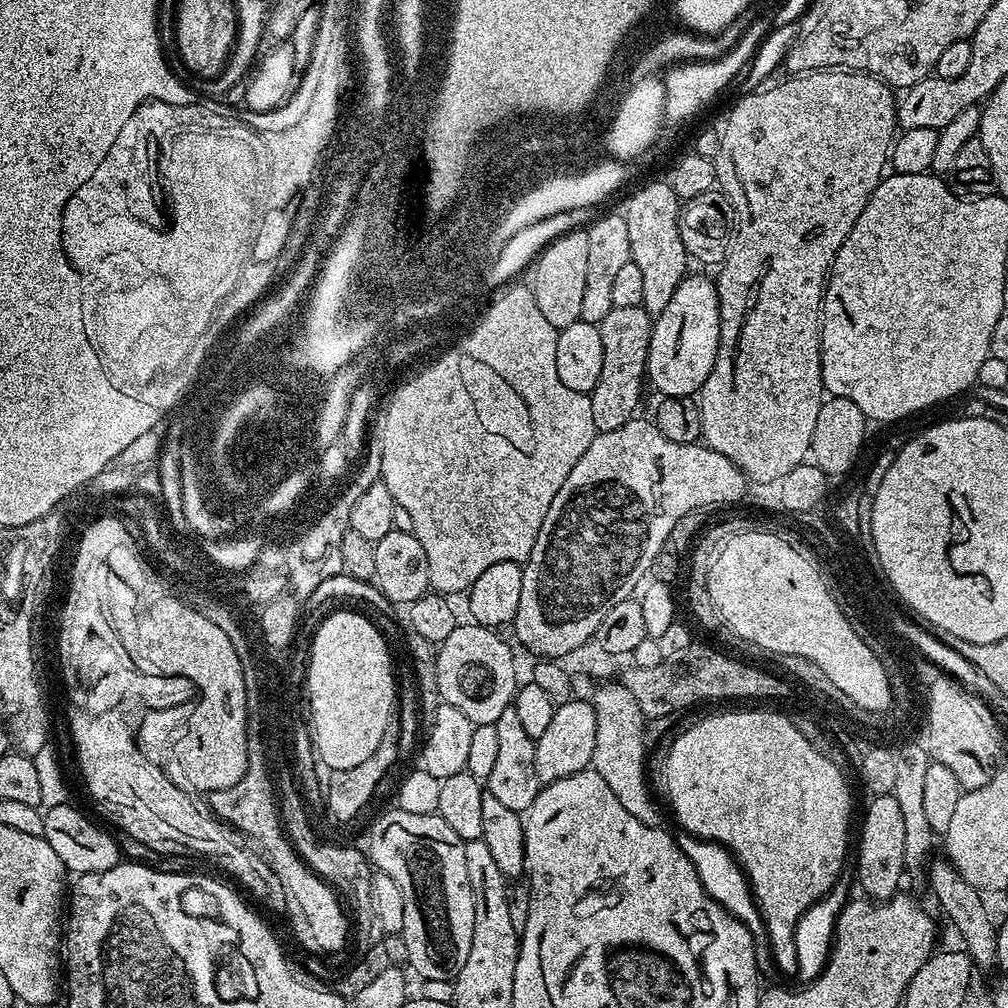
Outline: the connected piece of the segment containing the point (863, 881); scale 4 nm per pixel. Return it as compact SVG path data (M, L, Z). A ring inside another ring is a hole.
M873 796L868 800L864 821L860 824L860 857L856 860L855 875L860 875L860 888L865 897L877 902L889 900L901 891L900 879L906 876L903 860L905 849L905 823L901 807L894 796Z

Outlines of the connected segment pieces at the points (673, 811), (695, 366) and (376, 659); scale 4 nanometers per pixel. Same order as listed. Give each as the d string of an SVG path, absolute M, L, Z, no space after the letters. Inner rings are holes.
M670 808L670 816L671 831L680 849L688 855L690 862L696 868L702 886L731 916L742 921L746 930L750 930L756 947L756 966L762 973L763 979L772 986L788 986L799 981L797 945L792 944L792 968L784 968L784 964L780 964L780 956L776 956L776 947L772 946L770 930L766 926L764 917L760 915L760 911L764 908L764 900L760 900L760 892L756 892L756 880L752 880L752 872L748 872L748 864L740 860L740 852L736 852L732 844L724 844L724 840L716 840L716 836L704 836L704 832L696 832L696 828L688 828L688 824L684 824L684 816L680 816L680 808Z
M685 275L684 280L674 290L674 296L666 305L666 310L655 317L648 351L647 379L660 391L661 397L695 397L700 387L706 382L710 370L714 370L714 362L720 345L720 303L716 297L716 286L711 279L704 276Z
M343 611L321 622L308 656L306 712L312 715L310 733L315 755L328 770L346 770L370 758L378 742L382 742L386 722L393 716L396 704L389 641L362 613Z

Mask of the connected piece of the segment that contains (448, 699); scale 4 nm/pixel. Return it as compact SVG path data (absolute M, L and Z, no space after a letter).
M471 622L461 623L439 645L436 653L437 684L441 701L450 706L458 706L472 724L495 724L496 719L513 703L518 679L516 680L516 660L512 657L514 648L506 645L499 637L496 630L483 628L481 624Z

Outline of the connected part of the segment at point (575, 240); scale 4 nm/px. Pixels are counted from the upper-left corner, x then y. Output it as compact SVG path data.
M587 231L568 232L557 240L552 240L540 252L536 265L531 265L530 278L535 283L534 302L538 302L538 310L557 330L570 326L575 320L580 319L582 314L582 293L586 290L586 261L587 261Z

